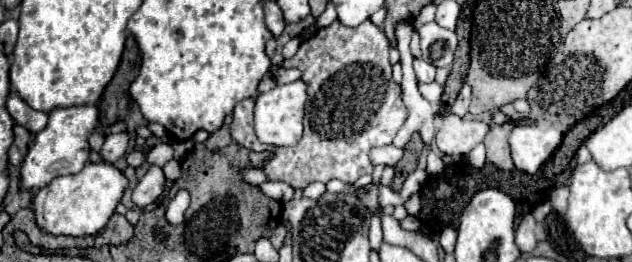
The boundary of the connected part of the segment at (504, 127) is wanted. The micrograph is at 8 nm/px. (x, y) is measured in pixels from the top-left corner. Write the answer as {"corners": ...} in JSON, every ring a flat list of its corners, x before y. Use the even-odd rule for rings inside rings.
{"corners":[[504,122,500,126,492,126,490,132,484,138,486,146,486,160,498,166,500,170,512,170,512,158,510,158,510,148,508,148,508,134,512,130,512,122]]}

